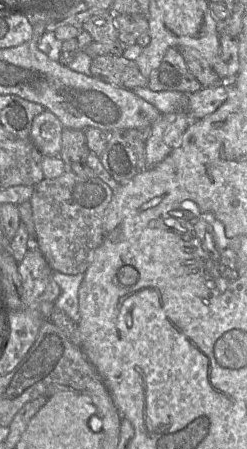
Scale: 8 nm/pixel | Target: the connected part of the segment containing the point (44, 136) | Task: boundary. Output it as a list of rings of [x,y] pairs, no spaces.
[[[45,109],[33,119],[29,139],[43,156],[59,156],[63,129],[57,116]]]

